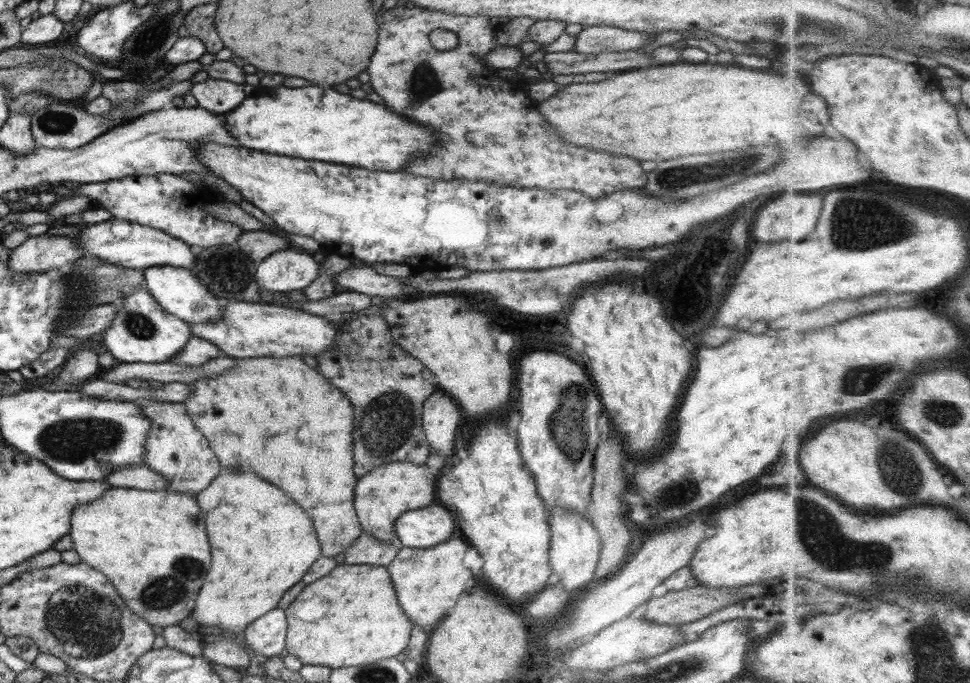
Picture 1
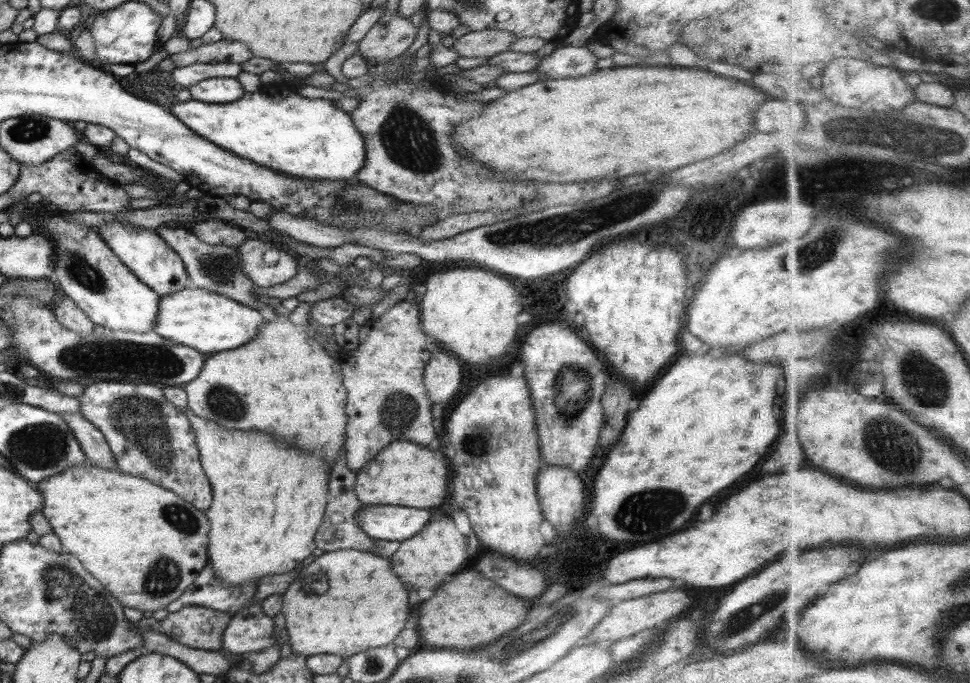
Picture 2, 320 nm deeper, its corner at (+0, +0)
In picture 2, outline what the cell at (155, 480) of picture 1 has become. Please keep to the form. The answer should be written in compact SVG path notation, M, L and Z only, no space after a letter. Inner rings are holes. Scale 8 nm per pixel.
M79 412L59 414L79 442L86 458L95 465L116 470L117 466L105 436Z

